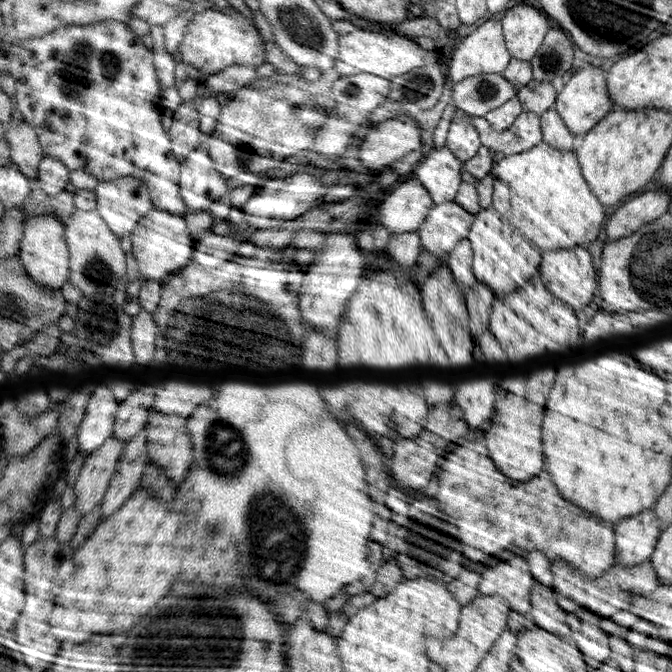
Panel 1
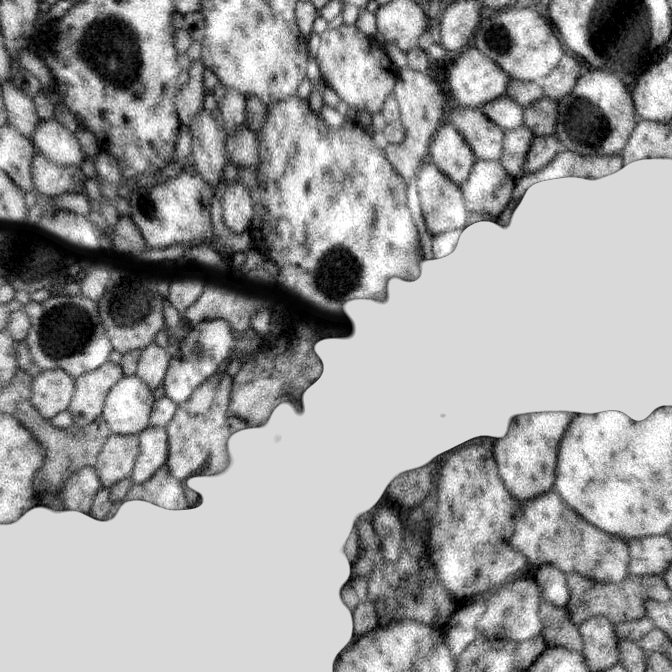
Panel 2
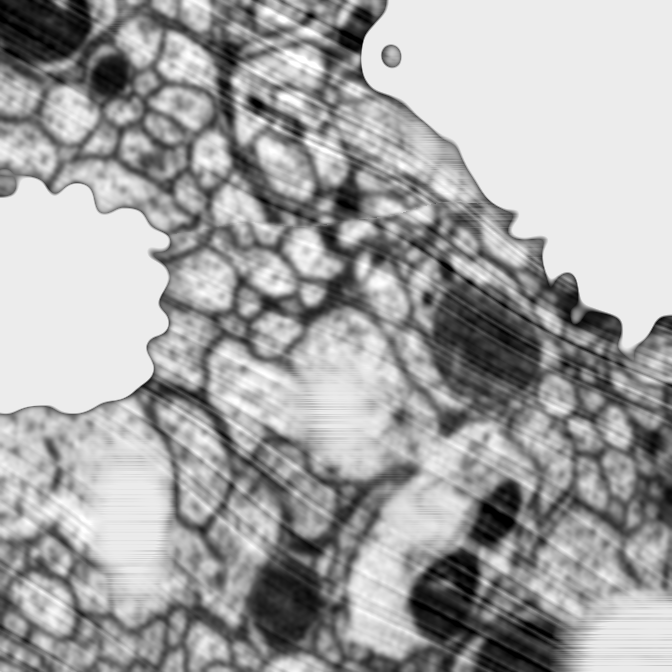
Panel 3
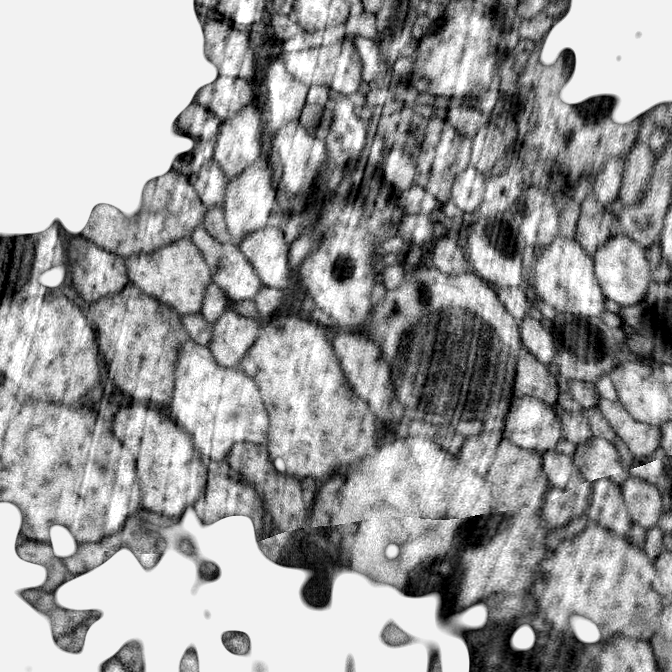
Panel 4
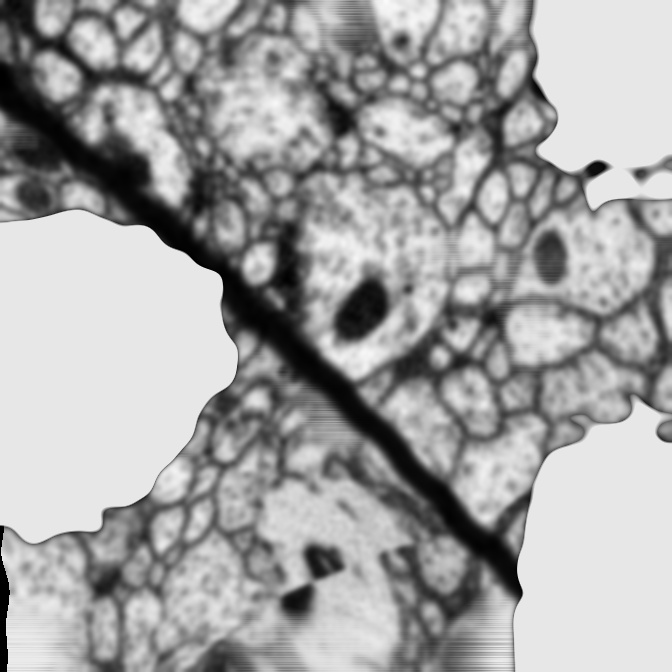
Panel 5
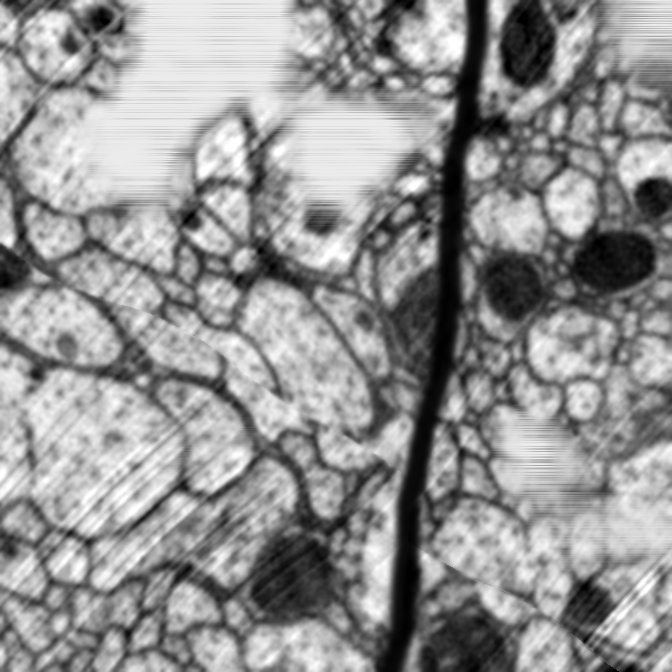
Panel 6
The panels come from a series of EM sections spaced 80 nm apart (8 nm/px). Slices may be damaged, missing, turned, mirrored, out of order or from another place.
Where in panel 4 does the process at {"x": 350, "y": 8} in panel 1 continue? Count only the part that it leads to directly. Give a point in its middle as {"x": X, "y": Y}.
{"x": 318, "y": 7}

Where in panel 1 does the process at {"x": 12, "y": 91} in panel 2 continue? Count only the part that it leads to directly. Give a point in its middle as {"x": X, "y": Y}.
{"x": 12, "y": 187}

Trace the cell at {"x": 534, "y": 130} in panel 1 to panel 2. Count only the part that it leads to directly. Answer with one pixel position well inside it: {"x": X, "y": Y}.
{"x": 515, "y": 141}

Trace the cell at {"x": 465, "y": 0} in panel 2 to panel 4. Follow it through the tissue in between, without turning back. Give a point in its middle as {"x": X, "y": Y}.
{"x": 242, "y": 1}

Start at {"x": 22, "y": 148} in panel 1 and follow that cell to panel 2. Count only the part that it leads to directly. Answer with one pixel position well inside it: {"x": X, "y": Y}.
{"x": 46, "y": 177}

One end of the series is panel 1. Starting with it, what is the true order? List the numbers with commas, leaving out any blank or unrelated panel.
1, 3, 4, 6, 5, 2

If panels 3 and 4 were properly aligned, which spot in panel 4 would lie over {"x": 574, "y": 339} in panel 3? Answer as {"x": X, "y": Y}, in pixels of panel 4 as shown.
{"x": 572, "y": 368}

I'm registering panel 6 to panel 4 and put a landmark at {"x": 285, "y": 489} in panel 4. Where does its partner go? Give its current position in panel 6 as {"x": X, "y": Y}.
{"x": 329, "y": 484}

